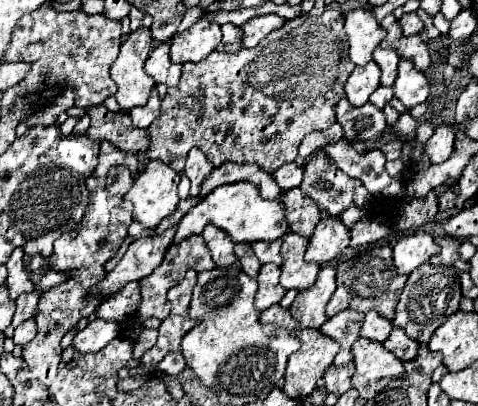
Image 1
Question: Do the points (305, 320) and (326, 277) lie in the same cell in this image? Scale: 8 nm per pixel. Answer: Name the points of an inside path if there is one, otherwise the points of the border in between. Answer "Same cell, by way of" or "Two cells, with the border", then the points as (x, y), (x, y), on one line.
Same cell, by way of (311, 298)

